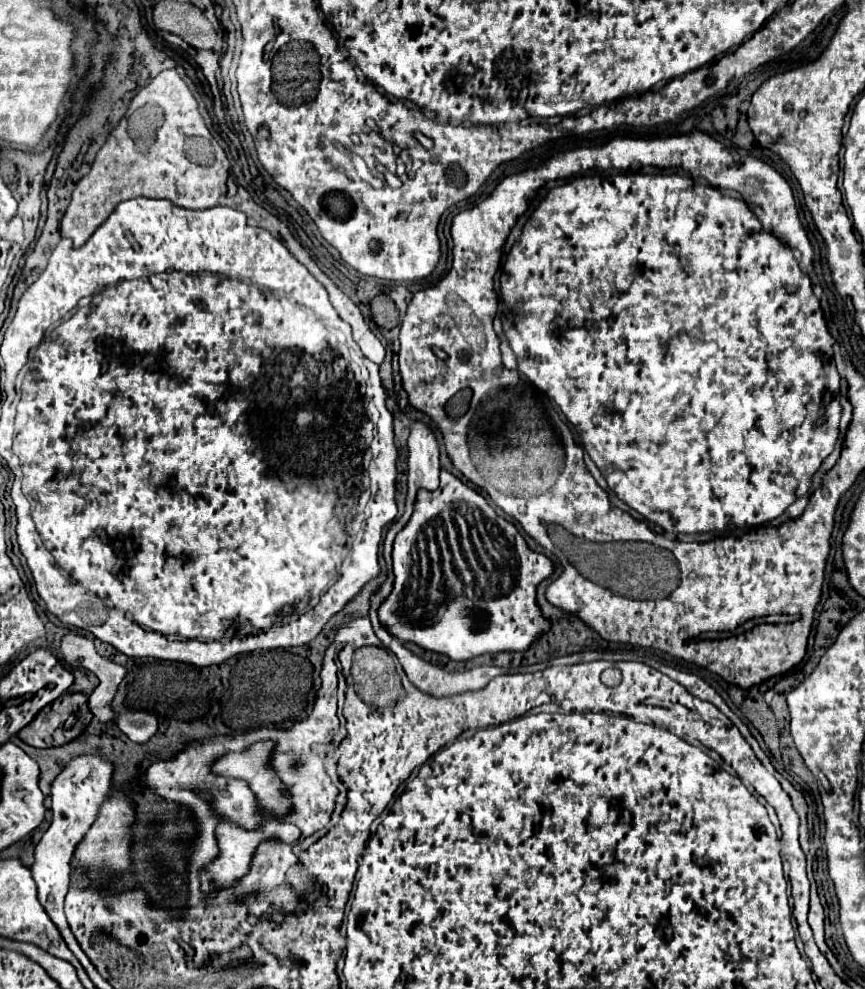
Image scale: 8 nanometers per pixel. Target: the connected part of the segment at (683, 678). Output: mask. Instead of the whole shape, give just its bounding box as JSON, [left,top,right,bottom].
[665,668,777,774]

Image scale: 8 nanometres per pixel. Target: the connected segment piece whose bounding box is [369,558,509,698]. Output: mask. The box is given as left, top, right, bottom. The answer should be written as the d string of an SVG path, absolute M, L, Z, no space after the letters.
M387 558L387 580L385 580L385 582L383 582L383 584L371 594L371 610L369 610L369 618L371 618L371 624L373 624L373 630L375 630L377 638L383 642L383 646L385 646L387 650L391 650L391 652L397 656L397 660L401 662L401 666L403 666L407 678L413 682L415 688L419 688L421 692L425 692L425 694L429 694L429 696L445 698L445 696L455 696L455 694L469 692L469 690L481 690L481 688L485 688L485 684L489 684L489 680L493 680L495 676L509 672L507 668L497 668L497 666L477 666L477 668L467 670L467 672L445 672L443 668L431 666L431 664L423 662L421 658L417 658L413 652L409 652L409 650L403 646L403 642L399 642L397 638L393 638L391 634L387 634L387 632L379 626L379 620L377 620L377 608L379 608L379 604L389 596L389 588L391 588L391 586L393 586L393 574L391 574L391 562L389 562L389 558Z

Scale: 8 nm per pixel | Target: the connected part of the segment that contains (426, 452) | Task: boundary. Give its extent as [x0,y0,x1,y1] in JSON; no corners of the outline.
[385,422,439,558]

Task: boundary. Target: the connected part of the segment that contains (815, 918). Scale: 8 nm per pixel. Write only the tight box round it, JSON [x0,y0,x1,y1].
[809,910,833,954]

